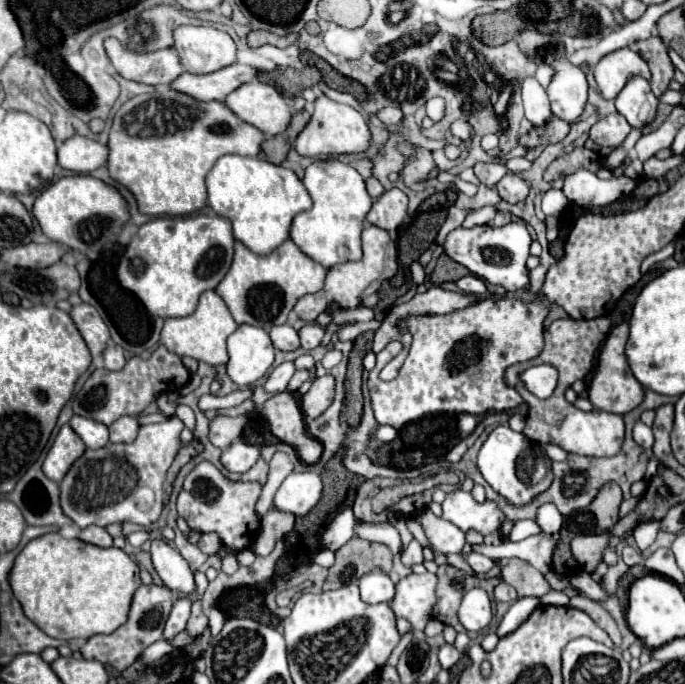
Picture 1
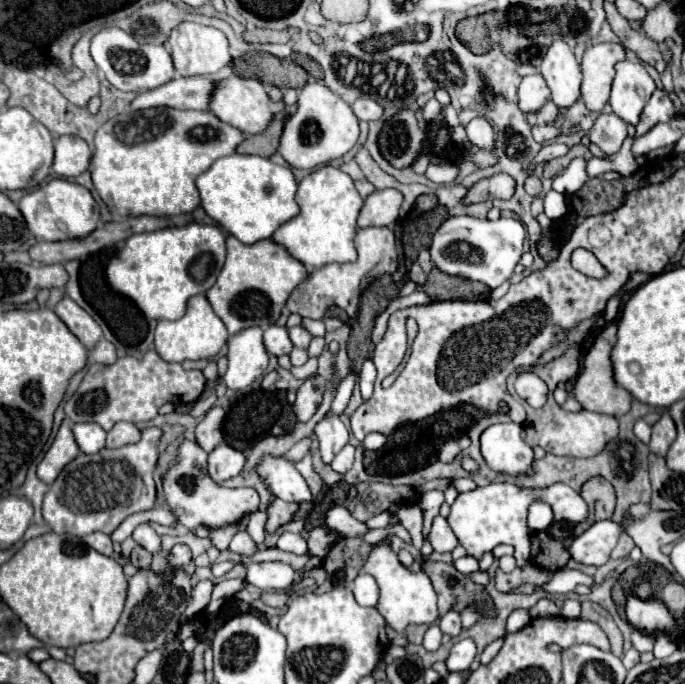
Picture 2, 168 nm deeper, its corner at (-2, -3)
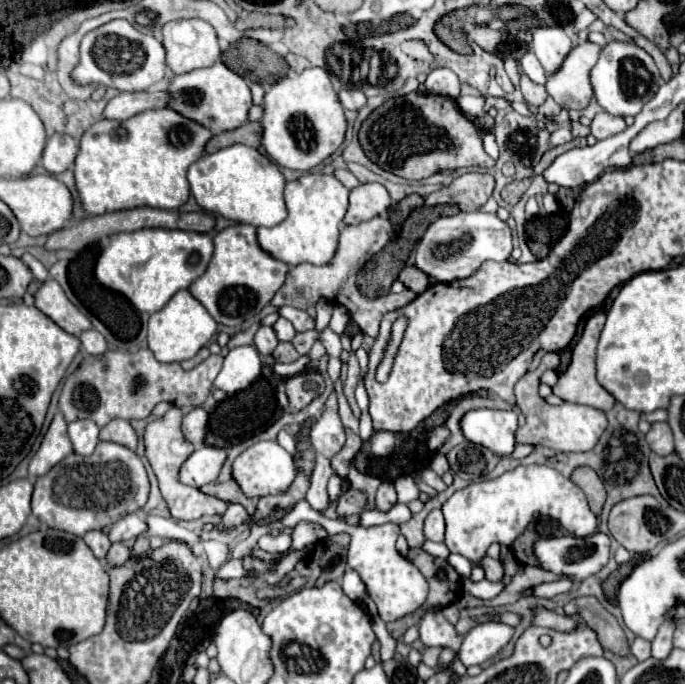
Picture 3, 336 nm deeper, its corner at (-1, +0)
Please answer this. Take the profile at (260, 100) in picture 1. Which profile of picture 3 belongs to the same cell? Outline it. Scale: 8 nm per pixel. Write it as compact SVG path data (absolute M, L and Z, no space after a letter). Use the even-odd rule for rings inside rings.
M215 63L213 67L195 69L191 73L179 75L169 83L167 89L173 97L169 105L171 109L183 113L193 121L199 121L201 125L209 127L213 133L231 131L249 121L249 109L253 105L249 83L241 75L227 69L223 63Z

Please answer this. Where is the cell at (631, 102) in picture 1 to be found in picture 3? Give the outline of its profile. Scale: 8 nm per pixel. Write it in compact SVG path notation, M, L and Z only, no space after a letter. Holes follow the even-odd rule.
M611 41L609 45L603 47L597 65L591 69L591 83L595 89L595 99L607 113L619 117L627 115L635 117L641 111L641 107L647 101L651 101L655 89L659 89L659 85L663 83L663 77L659 75L651 55L645 53L641 47L637 47L631 41L629 43Z

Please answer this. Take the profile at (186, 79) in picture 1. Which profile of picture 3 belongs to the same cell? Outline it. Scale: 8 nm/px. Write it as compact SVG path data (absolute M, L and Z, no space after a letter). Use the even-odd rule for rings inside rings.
M167 89L141 91L141 93L119 93L107 103L103 117L125 121L149 109L163 109L169 105L169 101L171 101L171 95Z

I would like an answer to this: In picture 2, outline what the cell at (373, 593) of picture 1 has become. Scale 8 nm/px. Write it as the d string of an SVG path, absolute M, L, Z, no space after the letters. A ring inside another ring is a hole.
M360 572L354 580L354 598L360 606L376 606L380 596L380 588L372 576Z

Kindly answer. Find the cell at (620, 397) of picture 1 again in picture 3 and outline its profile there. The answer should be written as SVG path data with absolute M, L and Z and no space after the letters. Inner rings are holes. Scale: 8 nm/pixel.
M597 313L597 315L587 319L585 329L581 333L581 339L573 347L571 365L565 373L559 375L559 381L553 387L553 393L569 403L581 403L581 405L589 405L589 407L595 407L601 411L609 411L615 405L615 397L609 391L605 391L595 377L595 351L597 351L597 343L599 343L599 335L601 335L603 327L605 327L605 313Z

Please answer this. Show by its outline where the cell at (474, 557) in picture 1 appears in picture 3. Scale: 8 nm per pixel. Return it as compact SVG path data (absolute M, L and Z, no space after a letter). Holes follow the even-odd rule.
M449 555L447 561L455 567L455 571L457 571L461 577L471 577L473 563L467 561L467 557L463 557L463 555Z

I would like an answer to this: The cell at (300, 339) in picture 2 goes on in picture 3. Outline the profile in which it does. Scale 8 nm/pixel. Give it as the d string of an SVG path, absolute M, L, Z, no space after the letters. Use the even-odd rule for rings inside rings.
M283 317L273 325L273 329L275 329L275 333L277 333L277 337L279 337L281 341L291 341L291 339L295 337L293 325L291 325L287 319L283 319Z

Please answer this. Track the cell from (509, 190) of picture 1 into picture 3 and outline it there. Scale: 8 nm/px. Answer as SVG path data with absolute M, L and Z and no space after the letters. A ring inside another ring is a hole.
M465 173L457 177L449 187L431 193L425 205L457 205L461 211L477 211L491 197L495 179L487 173Z

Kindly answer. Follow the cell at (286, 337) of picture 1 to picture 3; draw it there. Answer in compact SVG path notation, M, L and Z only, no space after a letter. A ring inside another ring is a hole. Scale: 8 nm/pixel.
M259 327L259 331L255 333L255 347L259 349L259 353L271 355L277 345L279 345L279 339L277 339L273 327Z

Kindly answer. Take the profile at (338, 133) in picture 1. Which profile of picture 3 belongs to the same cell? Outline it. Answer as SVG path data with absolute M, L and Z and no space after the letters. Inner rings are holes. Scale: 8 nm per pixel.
M319 67L283 77L279 83L267 89L263 105L263 147L279 167L309 171L333 155L345 141L345 109L331 85L327 71L323 83L323 69Z

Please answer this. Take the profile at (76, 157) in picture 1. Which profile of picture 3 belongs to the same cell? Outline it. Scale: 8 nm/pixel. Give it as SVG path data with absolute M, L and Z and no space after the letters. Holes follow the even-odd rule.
M55 133L47 139L45 151L43 151L43 165L49 173L59 175L73 167L75 157L79 153L79 143L65 133Z

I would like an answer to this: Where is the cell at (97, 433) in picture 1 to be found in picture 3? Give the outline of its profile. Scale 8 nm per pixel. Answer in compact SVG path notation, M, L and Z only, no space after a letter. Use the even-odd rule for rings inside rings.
M89 419L73 421L69 423L69 439L73 443L75 453L91 455L99 443L99 427Z

